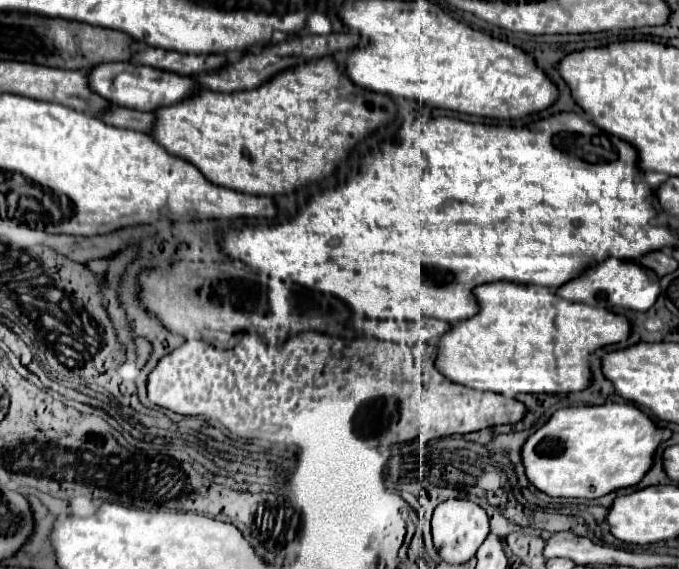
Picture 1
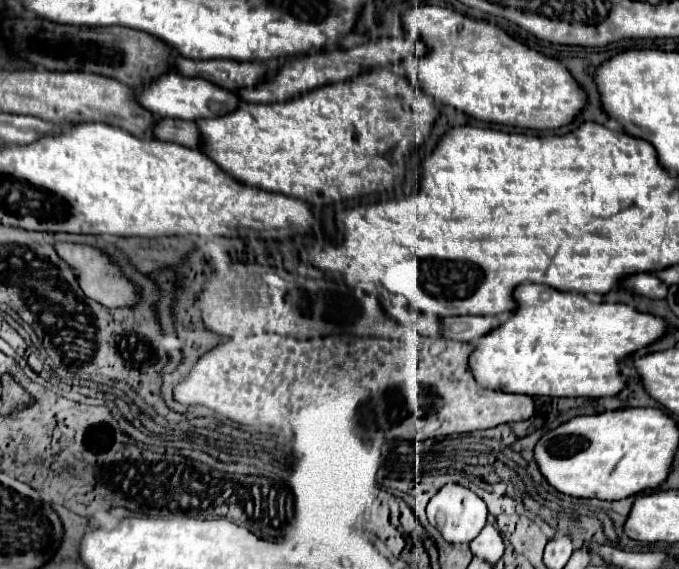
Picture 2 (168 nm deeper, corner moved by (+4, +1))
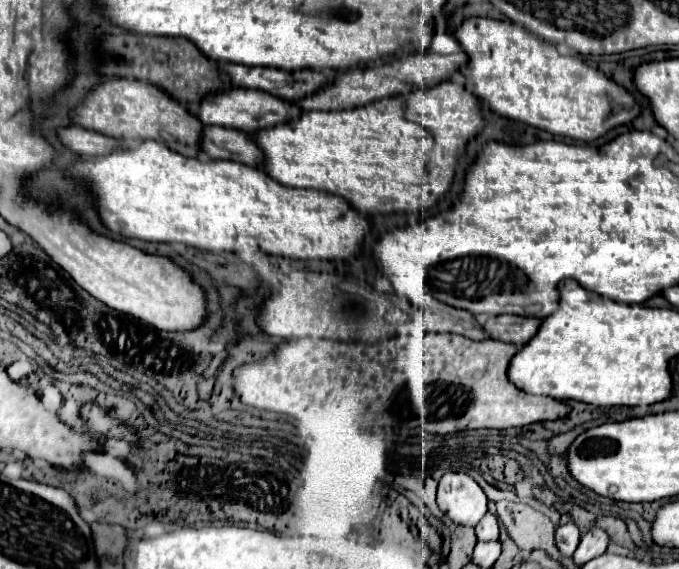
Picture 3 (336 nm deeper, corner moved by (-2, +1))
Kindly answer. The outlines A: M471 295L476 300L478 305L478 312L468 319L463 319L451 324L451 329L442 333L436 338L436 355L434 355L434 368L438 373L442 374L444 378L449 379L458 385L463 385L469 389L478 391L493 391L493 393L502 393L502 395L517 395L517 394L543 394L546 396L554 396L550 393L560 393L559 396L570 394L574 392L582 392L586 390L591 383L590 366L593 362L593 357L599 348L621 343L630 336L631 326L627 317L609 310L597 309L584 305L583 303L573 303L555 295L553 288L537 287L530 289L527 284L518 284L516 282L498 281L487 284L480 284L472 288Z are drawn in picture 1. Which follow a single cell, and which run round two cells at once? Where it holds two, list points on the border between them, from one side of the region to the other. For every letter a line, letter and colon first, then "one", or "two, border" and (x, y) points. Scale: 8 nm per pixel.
A: one

